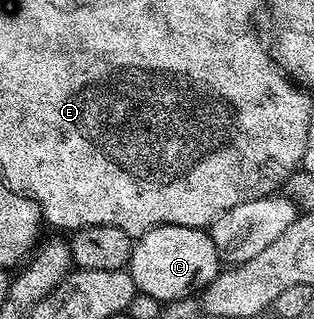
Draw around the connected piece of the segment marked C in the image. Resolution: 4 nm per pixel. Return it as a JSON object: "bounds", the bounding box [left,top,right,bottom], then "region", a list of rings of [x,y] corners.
{"bounds":[127,224,221,302],"region":[[[161,224],[136,237],[127,270],[139,292],[168,302],[200,293],[217,276],[221,267],[215,242],[211,242],[206,229]]]}

